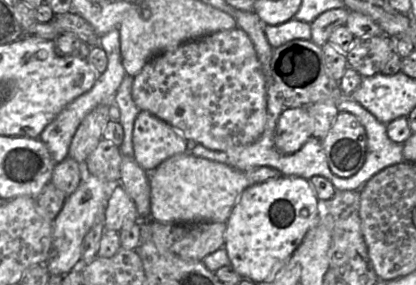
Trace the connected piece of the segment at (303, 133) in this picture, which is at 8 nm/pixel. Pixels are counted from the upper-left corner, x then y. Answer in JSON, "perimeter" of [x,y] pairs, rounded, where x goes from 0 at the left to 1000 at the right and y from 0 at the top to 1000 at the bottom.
{"perimeter":[[[690,375],[673,404],[661,463],[661,509],[680,540],[704,540],[752,470],[752,425],[736,375]]]}

